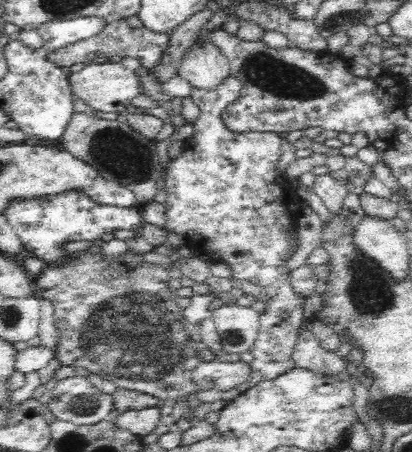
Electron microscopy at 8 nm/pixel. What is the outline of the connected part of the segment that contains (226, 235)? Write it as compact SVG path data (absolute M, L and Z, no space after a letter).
M234 77L228 79L228 82L224 82L223 86L219 87L219 90L211 92L202 92L200 90L192 89L190 97L192 101L198 106L200 110L200 115L198 119L193 123L193 134L186 138L183 142L183 151L180 151L180 155L172 155L172 159L169 158L167 164L165 178L165 190L166 190L166 203L164 207L166 211L167 226L172 231L175 231L179 236L184 237L187 244L190 244L195 248L198 254L207 255L210 261L224 261L228 263L231 269L231 277L236 279L247 279L260 285L262 287L262 293L266 295L266 309L259 313L260 327L259 333L257 335L255 344L251 349L253 354L253 360L251 361L251 366L253 369L250 381L246 385L242 385L239 388L240 392L244 392L248 388L260 383L264 380L276 379L279 375L282 375L288 369L294 367L294 362L292 361L292 351L296 343L296 337L298 337L300 325L305 317L302 315L304 313L304 305L306 297L304 297L291 282L290 269L286 267L288 265L288 259L292 257L292 254L297 250L298 245L300 245L300 239L298 238L298 219L300 219L303 213L303 208L305 206L304 201L300 199L296 190L290 183L290 180L284 177L283 172L278 171L278 159L280 159L280 145L282 143L281 134L273 133L249 133L249 134L233 134L226 129L226 126L222 125L222 120L220 120L220 113L222 110L229 106L232 102L235 102L238 97L240 97L241 85Z

